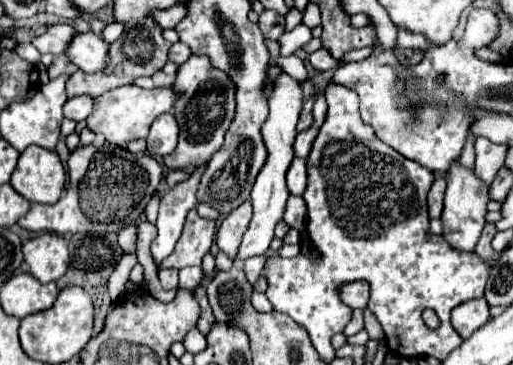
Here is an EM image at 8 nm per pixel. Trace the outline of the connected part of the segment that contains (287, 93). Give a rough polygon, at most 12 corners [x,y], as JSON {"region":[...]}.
{"region":[[282,72],[262,124],[266,164],[238,258],[266,254],[282,220],[302,82]]}

